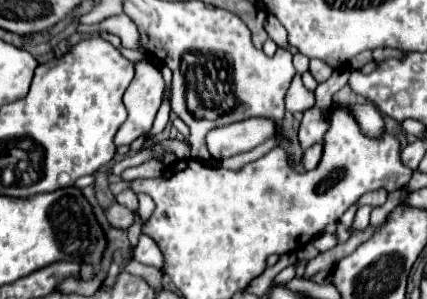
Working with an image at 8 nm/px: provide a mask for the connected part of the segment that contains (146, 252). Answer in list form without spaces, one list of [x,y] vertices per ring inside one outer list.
[[[140,236],[136,248],[134,248],[134,260],[146,264],[146,266],[154,266],[156,270],[164,272],[164,254],[160,252],[160,246],[150,238],[150,236]]]

